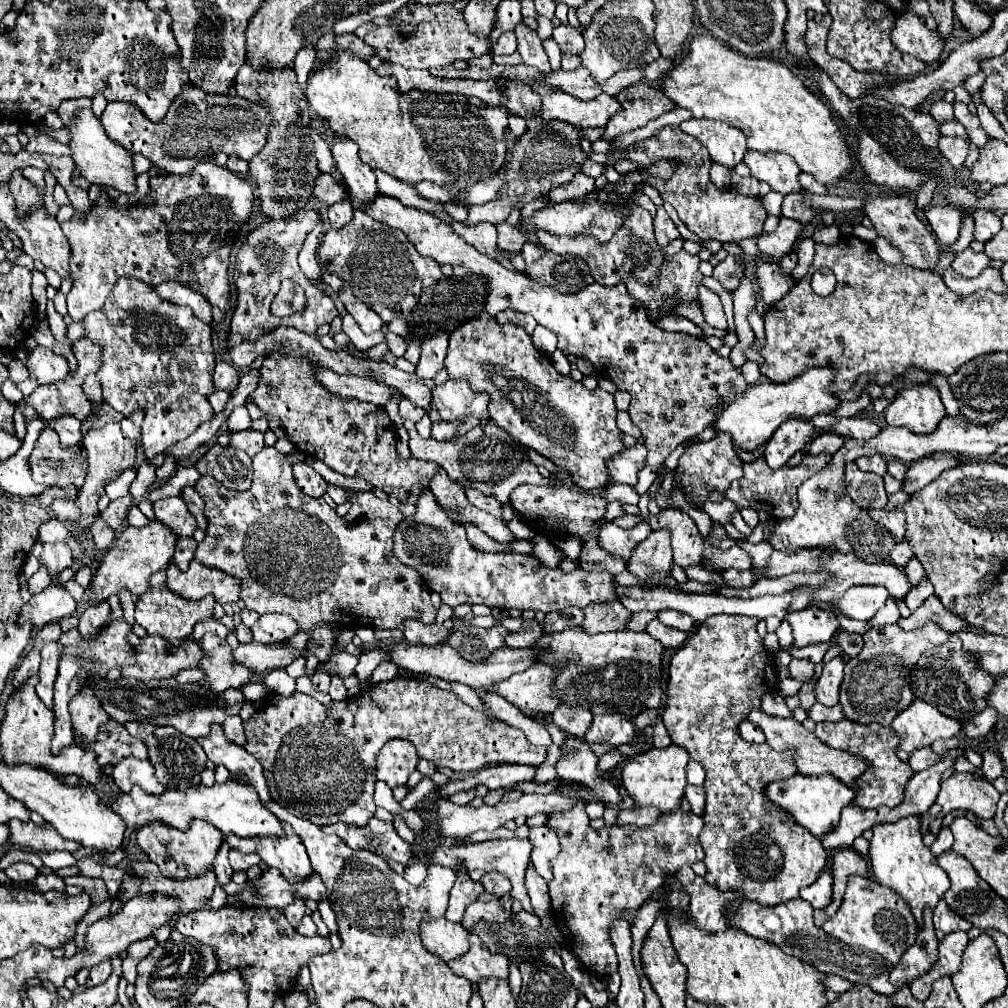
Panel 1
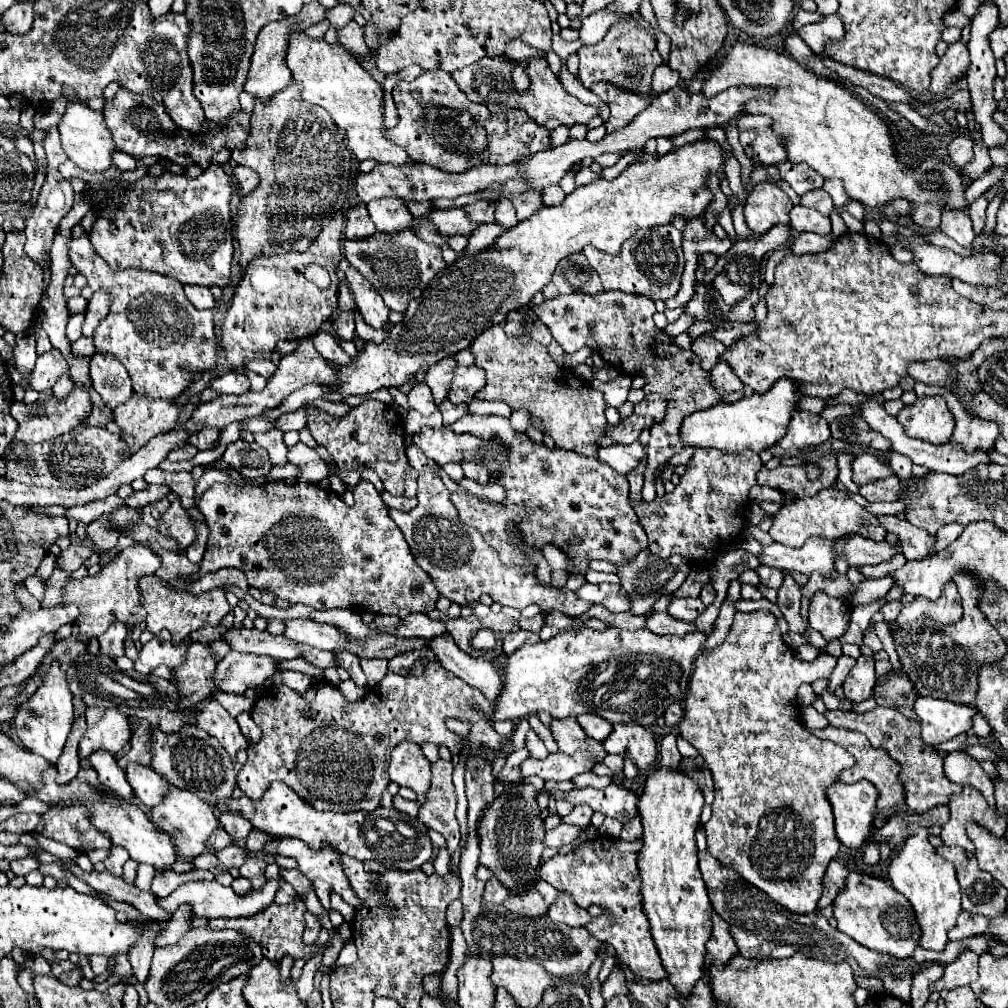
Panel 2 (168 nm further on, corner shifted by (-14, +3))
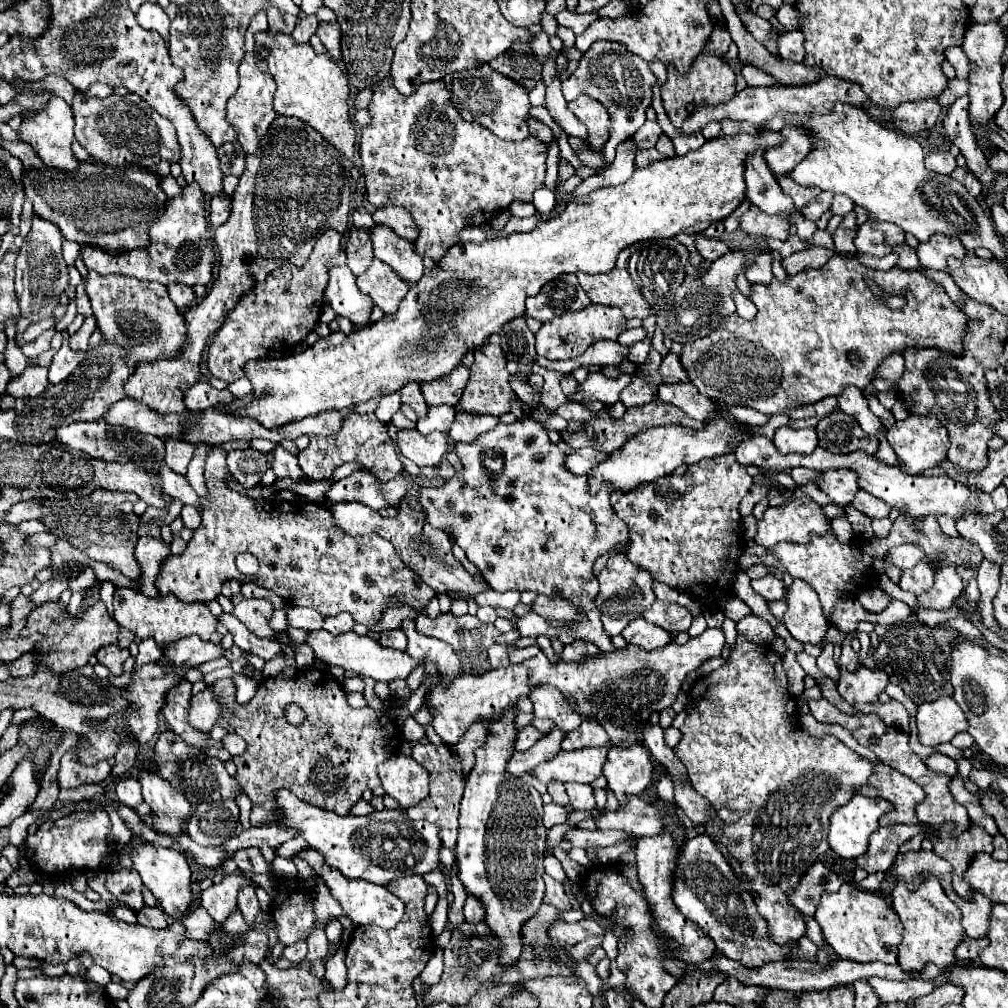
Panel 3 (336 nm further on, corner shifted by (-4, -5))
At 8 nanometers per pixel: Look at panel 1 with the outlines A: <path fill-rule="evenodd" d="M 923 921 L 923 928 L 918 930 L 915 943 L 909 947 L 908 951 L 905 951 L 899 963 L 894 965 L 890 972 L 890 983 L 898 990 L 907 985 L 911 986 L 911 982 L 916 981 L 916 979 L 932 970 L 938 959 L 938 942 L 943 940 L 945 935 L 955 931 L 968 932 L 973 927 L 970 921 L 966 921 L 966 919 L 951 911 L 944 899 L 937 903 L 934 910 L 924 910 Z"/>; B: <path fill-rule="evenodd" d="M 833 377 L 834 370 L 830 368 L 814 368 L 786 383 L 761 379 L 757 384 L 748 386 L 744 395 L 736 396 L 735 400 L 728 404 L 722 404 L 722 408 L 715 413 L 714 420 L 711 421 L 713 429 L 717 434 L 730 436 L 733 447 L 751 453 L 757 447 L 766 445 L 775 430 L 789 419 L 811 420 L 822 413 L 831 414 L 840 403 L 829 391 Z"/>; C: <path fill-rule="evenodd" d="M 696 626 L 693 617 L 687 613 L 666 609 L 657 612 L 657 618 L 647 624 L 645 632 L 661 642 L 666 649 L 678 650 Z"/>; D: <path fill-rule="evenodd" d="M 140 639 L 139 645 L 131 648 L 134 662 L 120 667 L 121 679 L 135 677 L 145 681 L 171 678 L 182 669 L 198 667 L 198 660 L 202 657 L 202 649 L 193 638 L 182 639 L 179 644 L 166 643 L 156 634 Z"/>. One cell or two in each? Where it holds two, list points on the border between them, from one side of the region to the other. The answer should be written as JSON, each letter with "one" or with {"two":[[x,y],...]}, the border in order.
{"A":{"two":[[932,910],[931,920],[938,941]]},"B":"one","C":{"two":[[656,618],[668,626],[679,628],[688,634]]},"D":"one"}

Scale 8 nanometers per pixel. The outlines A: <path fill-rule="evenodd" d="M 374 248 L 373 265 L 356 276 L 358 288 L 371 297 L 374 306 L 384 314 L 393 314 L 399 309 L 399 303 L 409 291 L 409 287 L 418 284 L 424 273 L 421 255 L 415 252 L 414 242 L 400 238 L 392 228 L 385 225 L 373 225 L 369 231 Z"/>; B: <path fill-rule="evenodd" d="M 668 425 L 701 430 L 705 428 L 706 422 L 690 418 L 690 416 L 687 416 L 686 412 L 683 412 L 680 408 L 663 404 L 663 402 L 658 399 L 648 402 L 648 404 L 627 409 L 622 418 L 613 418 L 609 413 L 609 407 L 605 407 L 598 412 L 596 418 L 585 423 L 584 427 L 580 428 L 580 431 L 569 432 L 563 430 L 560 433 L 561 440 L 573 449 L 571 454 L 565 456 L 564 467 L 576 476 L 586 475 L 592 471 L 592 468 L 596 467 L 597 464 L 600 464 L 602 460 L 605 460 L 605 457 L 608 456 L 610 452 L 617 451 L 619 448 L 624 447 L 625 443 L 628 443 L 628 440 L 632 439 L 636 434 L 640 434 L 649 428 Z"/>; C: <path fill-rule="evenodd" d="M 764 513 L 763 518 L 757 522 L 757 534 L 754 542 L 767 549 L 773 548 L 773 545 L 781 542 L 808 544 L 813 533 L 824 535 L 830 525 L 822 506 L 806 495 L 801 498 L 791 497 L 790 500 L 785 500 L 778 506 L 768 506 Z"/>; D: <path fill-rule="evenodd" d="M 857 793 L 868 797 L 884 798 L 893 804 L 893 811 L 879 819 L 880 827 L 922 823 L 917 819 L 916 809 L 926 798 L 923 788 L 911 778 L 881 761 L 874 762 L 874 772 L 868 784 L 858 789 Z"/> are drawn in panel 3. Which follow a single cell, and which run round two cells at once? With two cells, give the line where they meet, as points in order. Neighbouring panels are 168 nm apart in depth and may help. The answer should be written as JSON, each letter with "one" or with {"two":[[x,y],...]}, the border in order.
{"A":{"two":[[375,258],[380,259],[409,286]]},"B":{"two":[[573,449],[588,446],[607,454]]},"C":"one","D":"one"}

